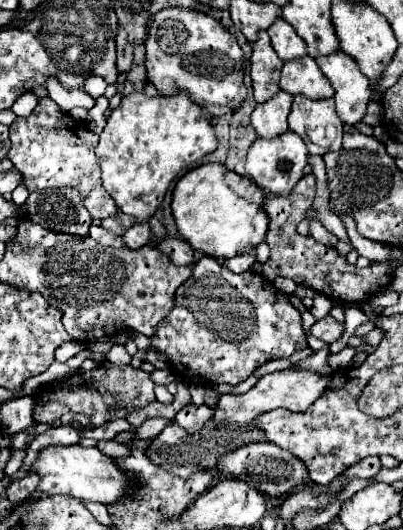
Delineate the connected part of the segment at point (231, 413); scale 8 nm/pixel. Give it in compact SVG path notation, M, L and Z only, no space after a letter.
M287 369L287 371L269 373L269 375L261 377L257 381L257 385L251 387L243 395L229 395L229 393L219 395L213 417L203 425L199 435L197 433L189 435L175 421L169 423L149 445L147 457L157 467L161 467L169 473L175 473L181 479L189 479L189 475L197 473L199 469L201 471L217 469L219 455L235 451L235 449L239 449L243 445L249 445L249 443L268 442L265 433L261 433L261 429L251 427L259 415L269 413L277 407L283 407L283 409L289 409L289 411L307 411L311 407L311 403L319 395L323 395L327 385L329 385L327 375L317 375L317 373L311 373L311 371Z

